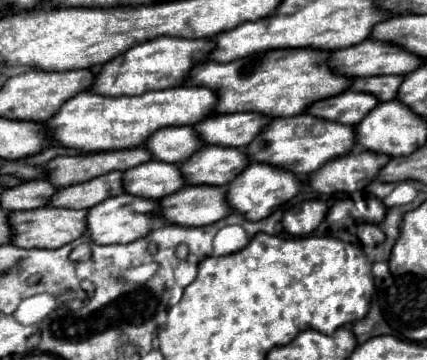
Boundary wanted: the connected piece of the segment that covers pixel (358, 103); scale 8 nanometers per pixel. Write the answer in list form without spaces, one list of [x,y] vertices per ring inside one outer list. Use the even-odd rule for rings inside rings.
[[[347,90],[343,94],[313,102],[305,110],[305,114],[311,114],[311,116],[323,118],[323,120],[331,120],[331,122],[339,122],[345,126],[355,126],[357,122],[363,120],[365,112],[373,110],[377,104],[379,104],[379,100],[373,100],[373,96],[365,96],[363,92]]]

